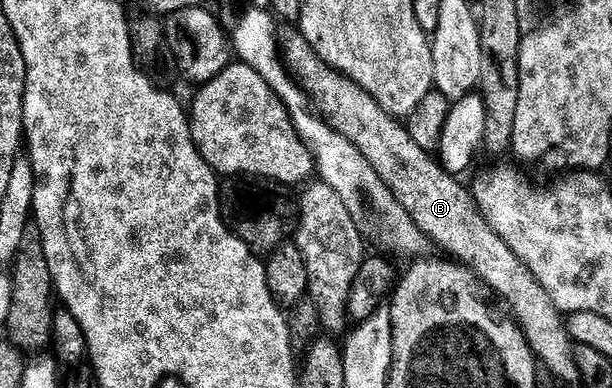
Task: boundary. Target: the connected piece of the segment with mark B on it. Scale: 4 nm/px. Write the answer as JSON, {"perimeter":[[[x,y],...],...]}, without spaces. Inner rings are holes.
{"perimeter":[[[292,32],[281,42],[281,57],[300,89],[307,94],[314,113],[327,122],[345,140],[349,140],[373,164],[373,172],[397,196],[405,212],[421,228],[423,235],[445,250],[456,263],[470,270],[476,279],[496,290],[515,309],[514,321],[518,323],[530,346],[539,346],[536,359],[543,366],[549,362],[567,362],[567,345],[572,343],[571,333],[565,325],[564,315],[553,304],[545,288],[529,272],[511,246],[493,232],[483,219],[474,193],[462,186],[460,179],[450,174],[430,153],[416,144],[402,121],[396,120],[381,104],[373,100],[353,80],[325,64],[311,51],[302,34]]]}

